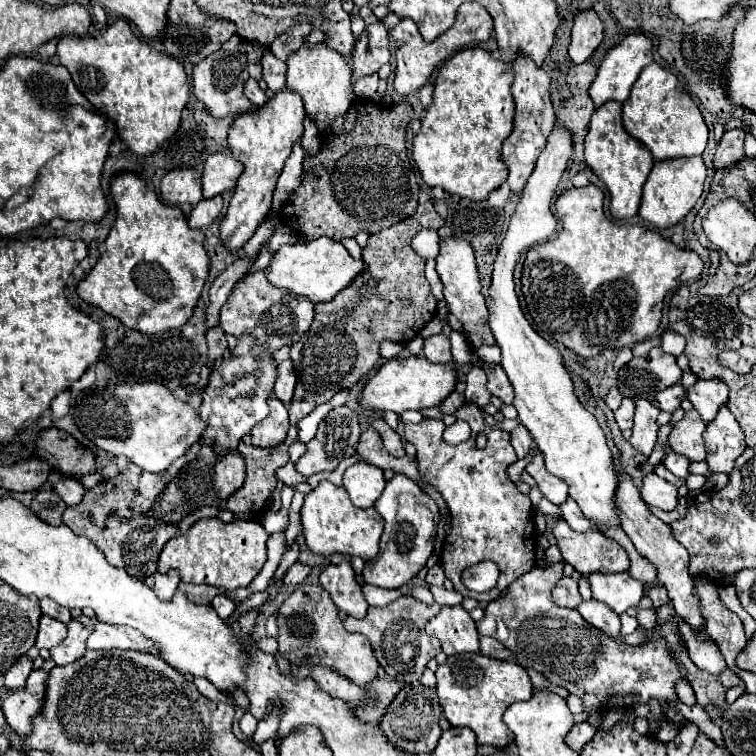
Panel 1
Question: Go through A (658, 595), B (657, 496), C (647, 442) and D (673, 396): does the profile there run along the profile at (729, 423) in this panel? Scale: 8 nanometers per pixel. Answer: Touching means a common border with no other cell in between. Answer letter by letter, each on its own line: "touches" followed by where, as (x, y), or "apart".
A: apart
B: apart
C: apart
D: apart

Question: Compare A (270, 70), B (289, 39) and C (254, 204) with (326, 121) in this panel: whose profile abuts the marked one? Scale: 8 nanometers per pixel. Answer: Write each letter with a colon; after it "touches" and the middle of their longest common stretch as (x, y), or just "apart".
A: touches (285, 74)
B: touches (294, 52)
C: touches (300, 98)

